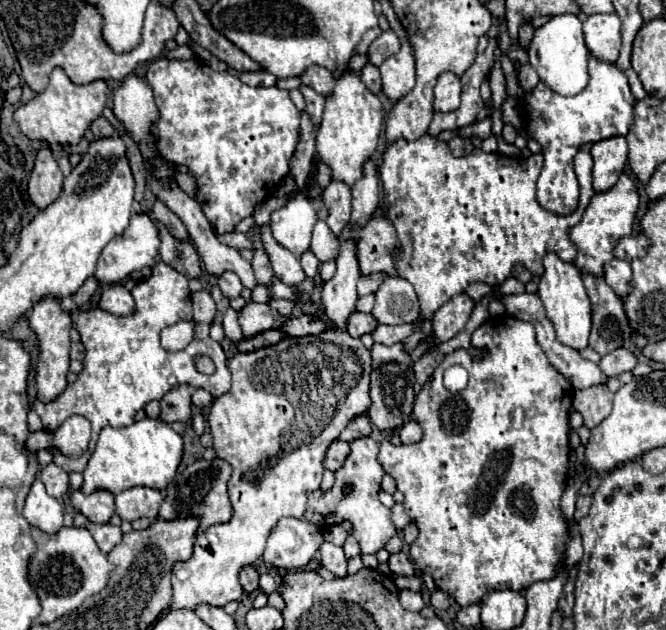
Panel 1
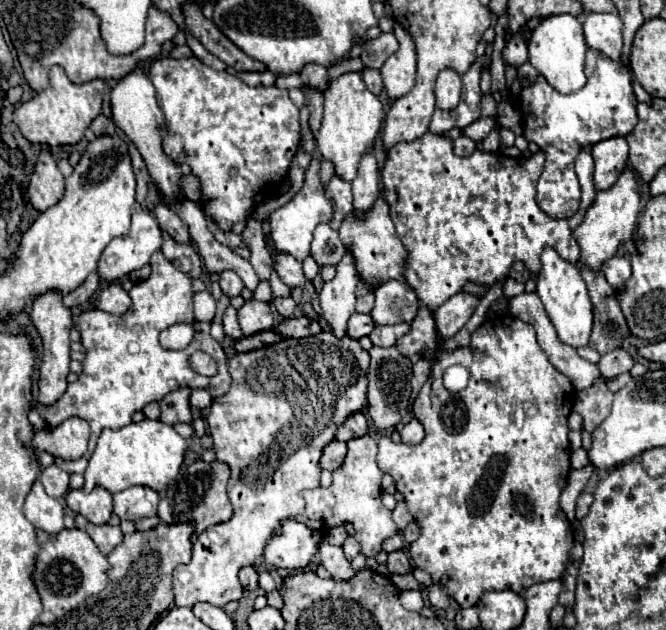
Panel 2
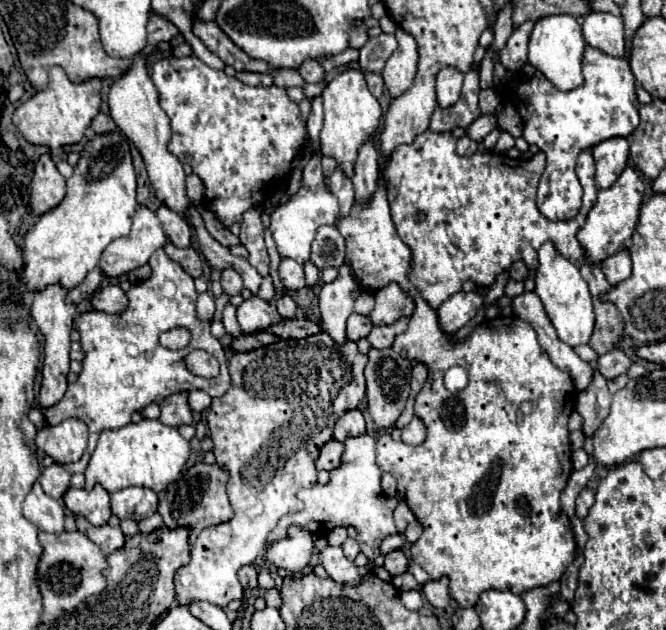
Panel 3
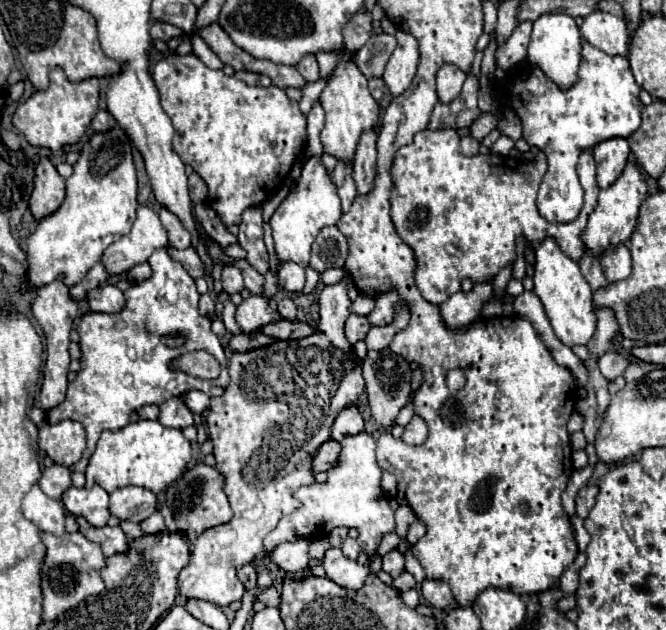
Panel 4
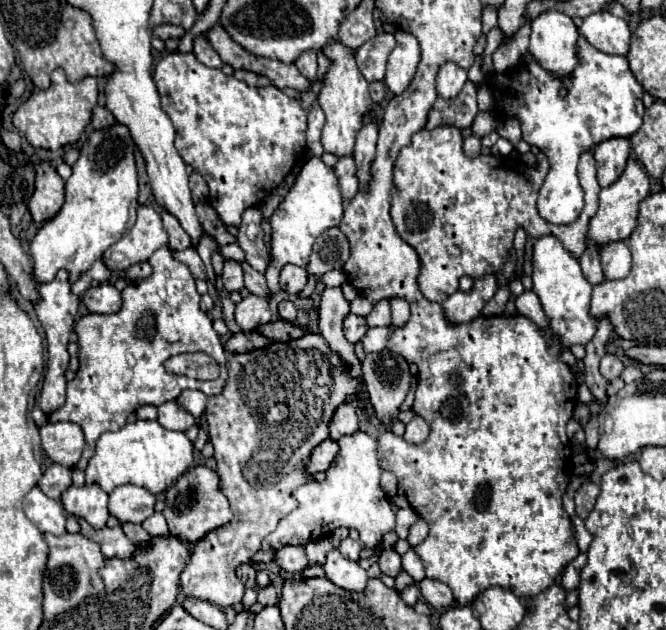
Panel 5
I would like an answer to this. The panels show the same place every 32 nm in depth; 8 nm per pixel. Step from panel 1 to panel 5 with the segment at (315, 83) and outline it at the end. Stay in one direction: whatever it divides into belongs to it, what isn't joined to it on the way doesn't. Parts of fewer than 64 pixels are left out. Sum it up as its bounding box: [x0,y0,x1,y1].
[296,52,318,82]

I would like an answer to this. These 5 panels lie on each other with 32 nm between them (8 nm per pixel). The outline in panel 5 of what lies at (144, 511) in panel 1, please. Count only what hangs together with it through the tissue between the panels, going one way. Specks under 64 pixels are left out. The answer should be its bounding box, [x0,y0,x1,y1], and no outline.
[108,484,156,524]

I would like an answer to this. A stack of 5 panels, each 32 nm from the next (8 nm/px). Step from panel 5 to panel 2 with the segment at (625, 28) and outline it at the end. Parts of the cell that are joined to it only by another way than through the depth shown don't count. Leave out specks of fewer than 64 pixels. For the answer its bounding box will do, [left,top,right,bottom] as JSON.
[584,14,622,60]

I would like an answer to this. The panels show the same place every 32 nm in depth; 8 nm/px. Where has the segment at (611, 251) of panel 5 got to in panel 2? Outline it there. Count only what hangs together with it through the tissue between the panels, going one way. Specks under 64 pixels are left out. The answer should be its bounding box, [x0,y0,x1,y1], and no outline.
[602,256,632,292]

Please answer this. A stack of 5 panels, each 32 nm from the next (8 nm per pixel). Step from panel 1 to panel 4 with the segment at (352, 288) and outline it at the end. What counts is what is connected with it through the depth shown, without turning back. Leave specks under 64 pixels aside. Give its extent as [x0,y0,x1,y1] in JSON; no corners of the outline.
[318,268,352,348]

